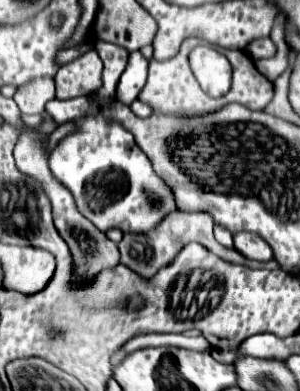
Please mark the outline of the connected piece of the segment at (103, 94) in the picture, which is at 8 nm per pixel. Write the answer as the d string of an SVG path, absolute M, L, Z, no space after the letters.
M96 41L94 47L96 47L100 59L104 61L102 89L98 89L94 93L94 99L98 103L104 103L116 95L116 85L118 85L118 79L120 79L124 67L126 67L128 51L124 51L122 47L118 47L114 43L106 43L106 41Z

